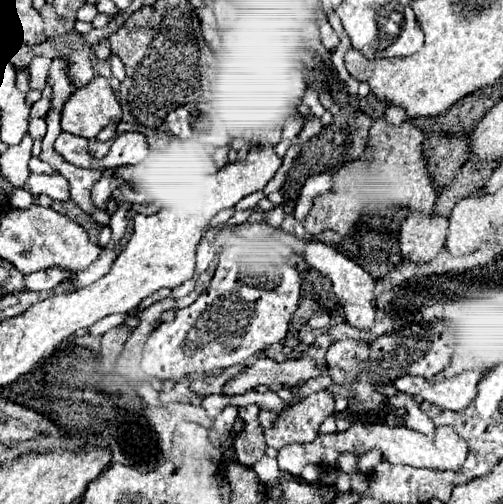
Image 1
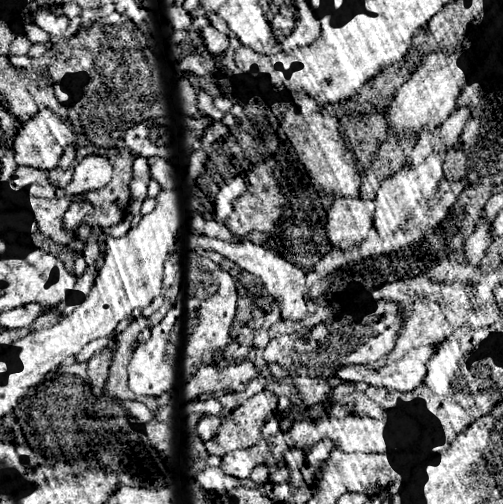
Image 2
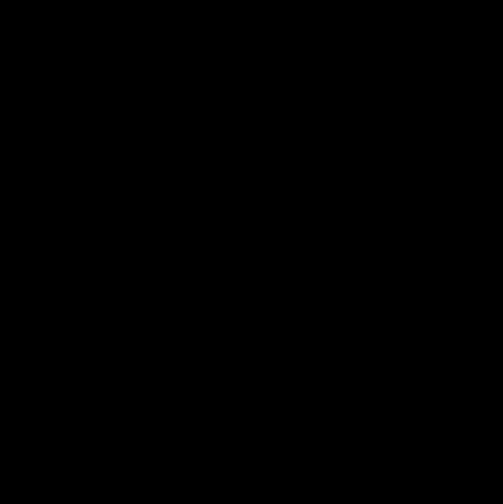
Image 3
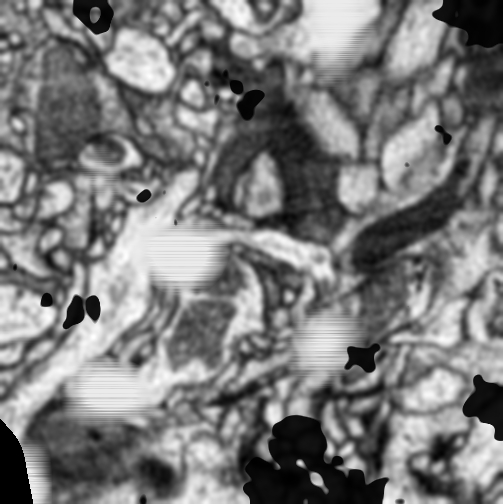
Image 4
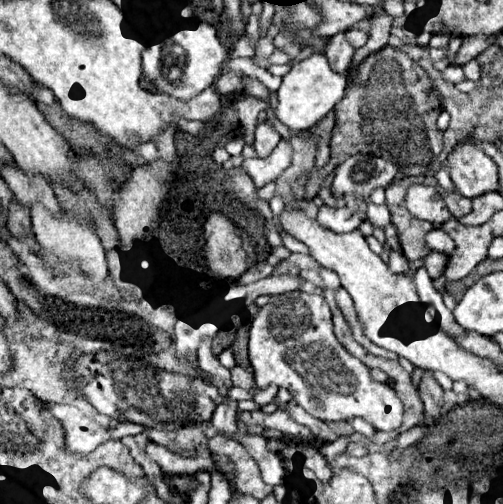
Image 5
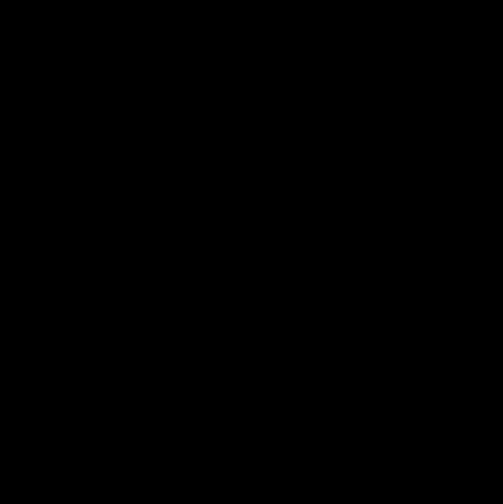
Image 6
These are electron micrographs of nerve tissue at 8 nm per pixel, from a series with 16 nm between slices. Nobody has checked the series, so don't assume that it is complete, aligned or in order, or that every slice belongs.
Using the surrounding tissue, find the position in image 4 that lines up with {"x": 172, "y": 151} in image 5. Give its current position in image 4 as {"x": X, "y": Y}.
{"x": 287, "y": 81}

